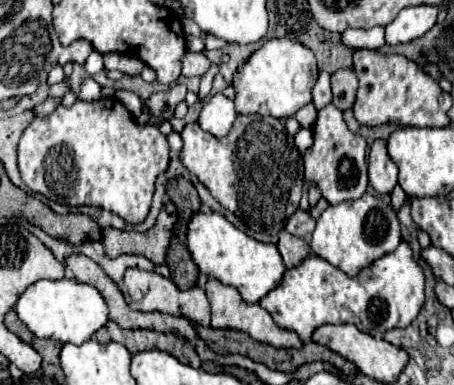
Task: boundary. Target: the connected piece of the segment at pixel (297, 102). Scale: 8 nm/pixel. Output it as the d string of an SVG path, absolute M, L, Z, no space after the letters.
M288 37L266 41L236 73L232 87L236 89L236 113L240 115L270 115L276 119L294 117L298 109L312 101L312 87L318 79L314 53Z

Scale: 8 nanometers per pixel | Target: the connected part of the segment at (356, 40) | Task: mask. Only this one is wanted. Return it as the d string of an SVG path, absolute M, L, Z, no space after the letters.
M384 27L348 29L342 33L342 43L354 49L380 49L384 45Z

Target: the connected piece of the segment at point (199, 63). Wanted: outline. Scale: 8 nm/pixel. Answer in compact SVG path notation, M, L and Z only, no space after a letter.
M188 51L184 57L184 67L182 67L182 75L184 77L194 77L194 75L204 75L210 67L210 61L206 59L204 53L192 53Z

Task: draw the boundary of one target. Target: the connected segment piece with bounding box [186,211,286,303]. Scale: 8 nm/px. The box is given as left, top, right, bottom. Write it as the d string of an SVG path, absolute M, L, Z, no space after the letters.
M214 211L194 213L188 223L186 237L188 237L188 249L200 273L238 289L246 303L258 303L284 277L286 265L276 245L260 243L248 237L244 231L236 229L230 221L226 221L226 217L220 213Z

